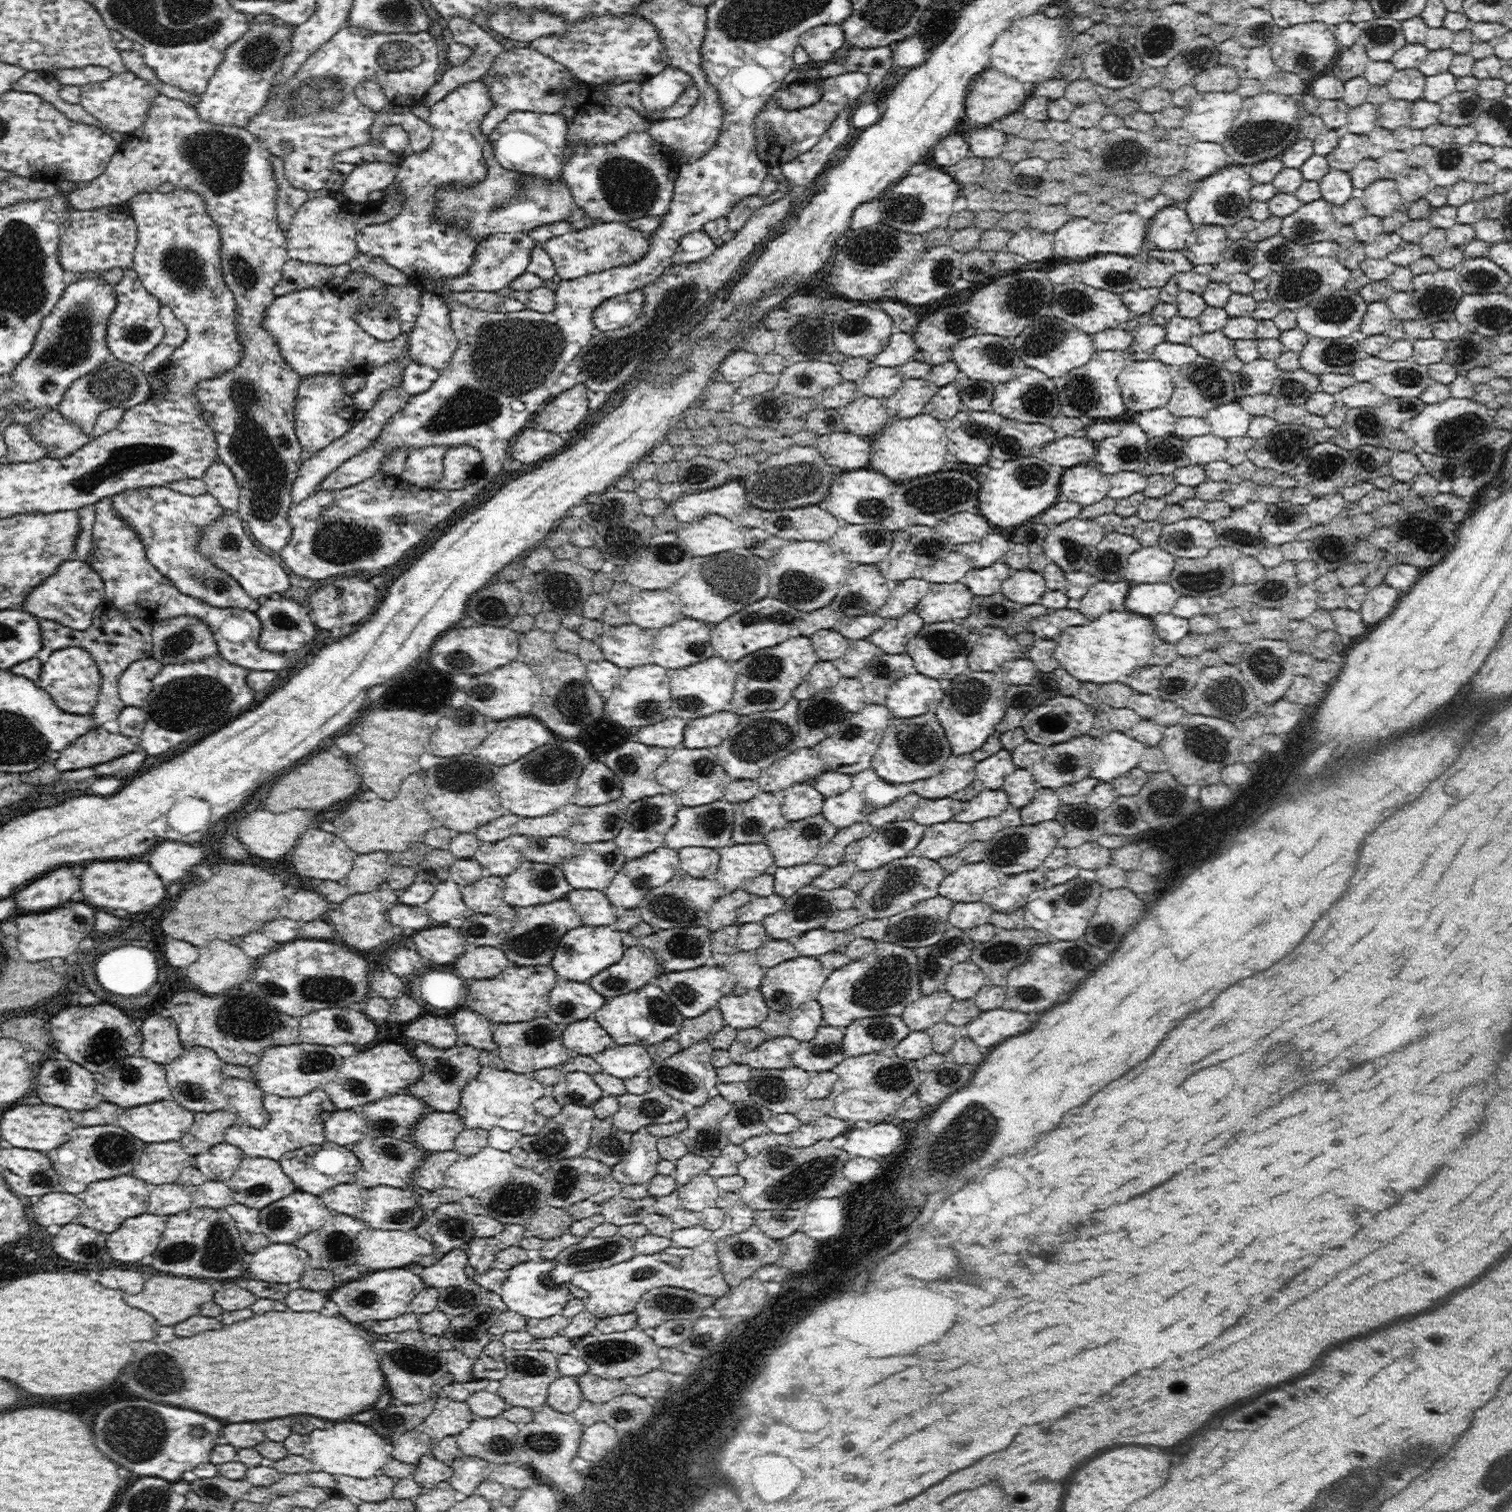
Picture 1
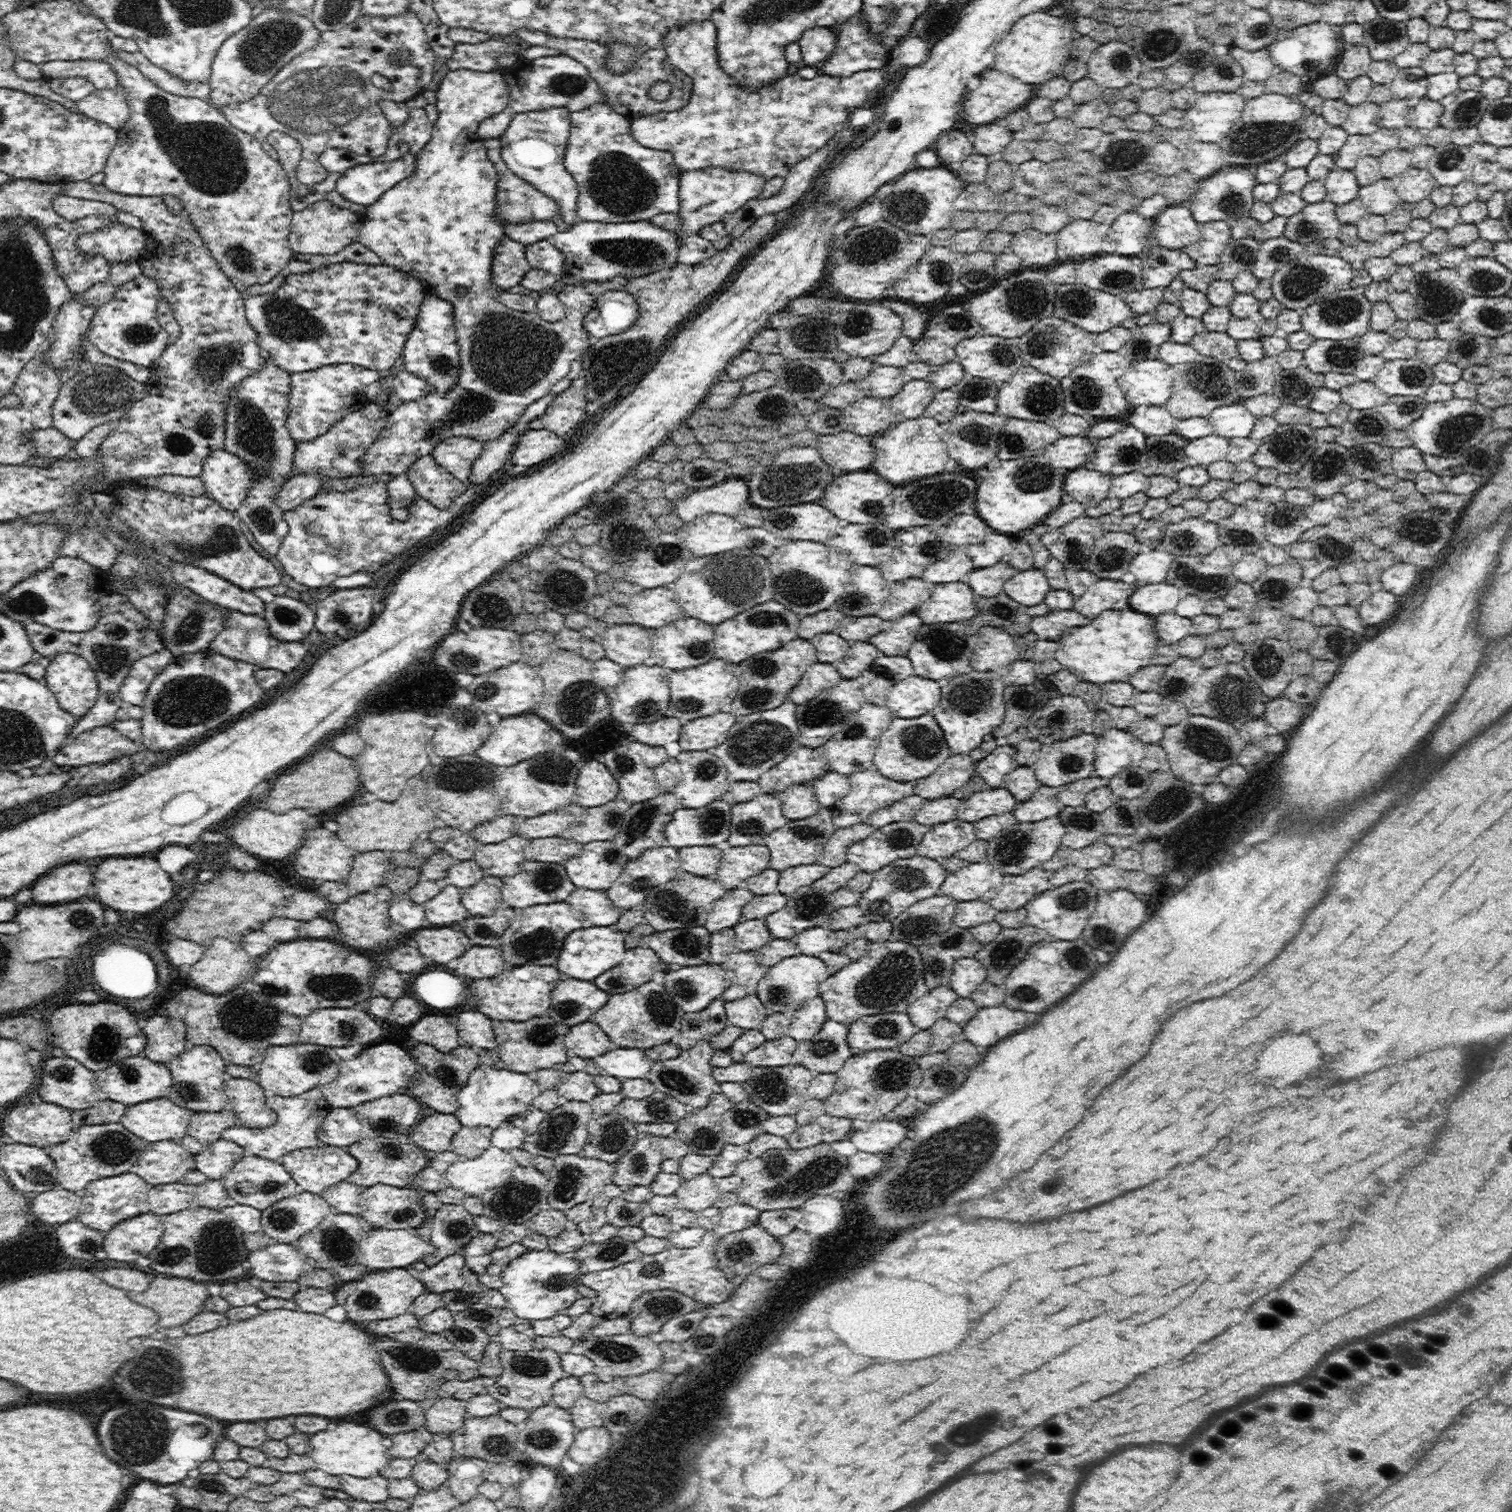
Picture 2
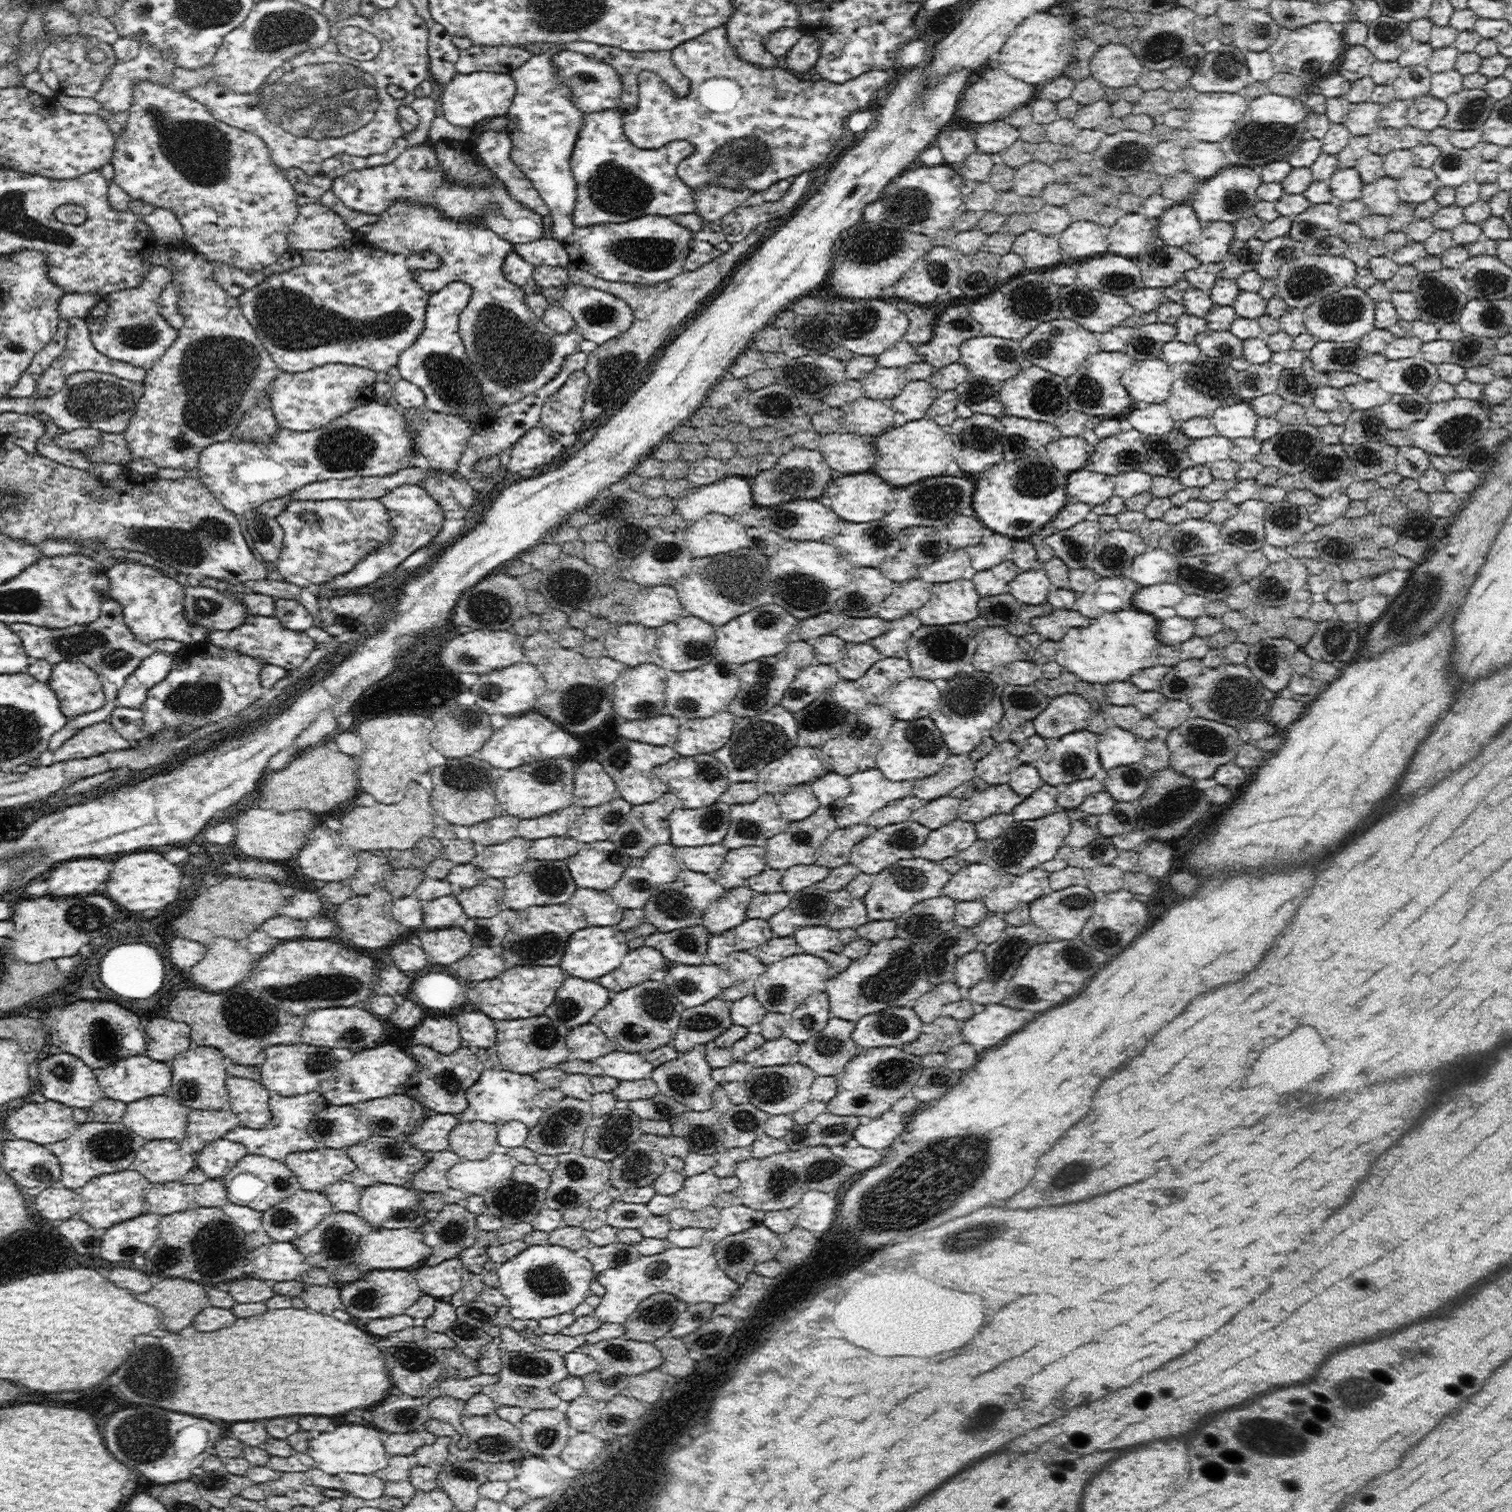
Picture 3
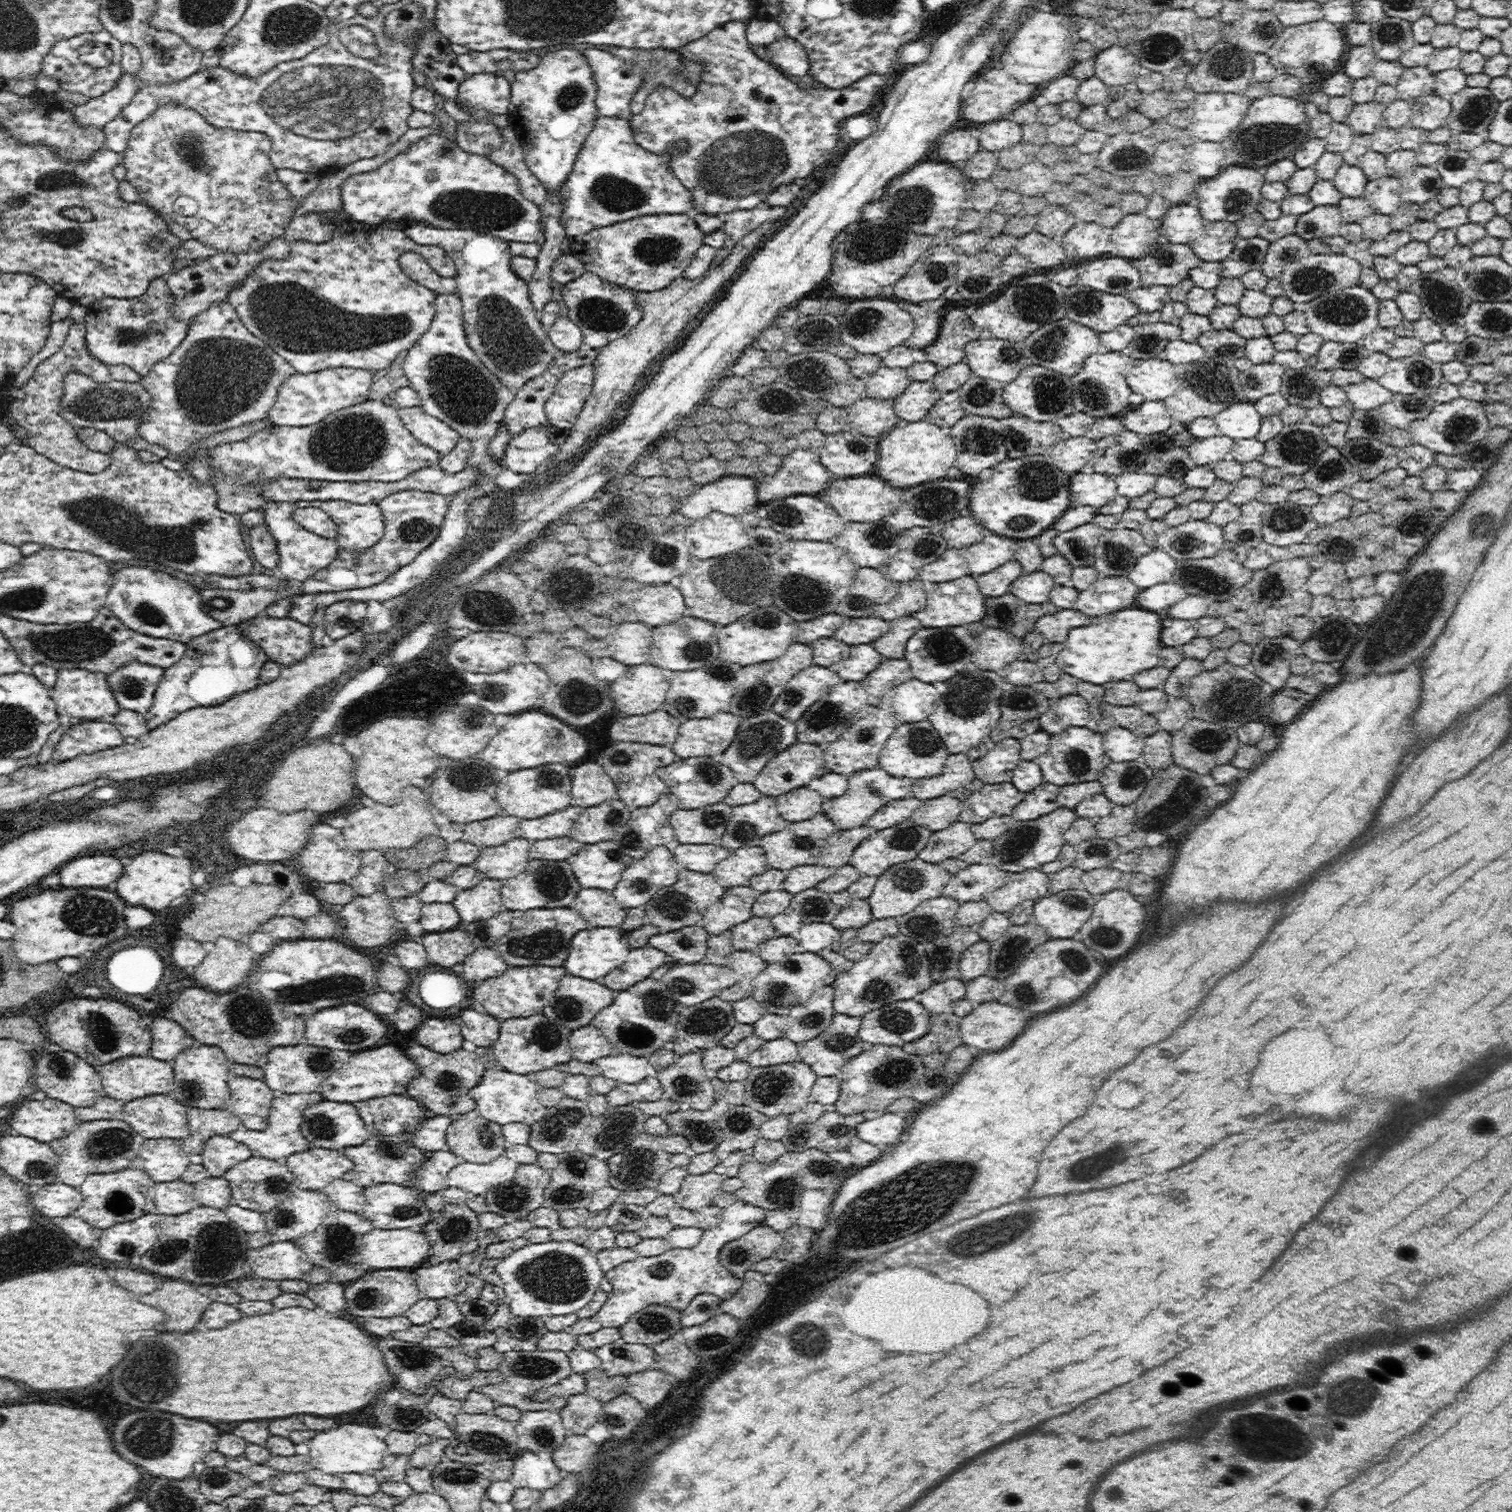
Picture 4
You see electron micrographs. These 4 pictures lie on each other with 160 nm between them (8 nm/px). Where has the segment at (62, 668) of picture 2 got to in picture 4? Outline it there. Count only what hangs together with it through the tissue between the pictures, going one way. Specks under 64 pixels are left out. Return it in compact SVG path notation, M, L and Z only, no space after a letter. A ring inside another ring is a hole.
M62 668L58 671L52 698L59 715L66 714L75 720L103 720L105 715L114 717L120 708L104 673L90 672L83 668Z

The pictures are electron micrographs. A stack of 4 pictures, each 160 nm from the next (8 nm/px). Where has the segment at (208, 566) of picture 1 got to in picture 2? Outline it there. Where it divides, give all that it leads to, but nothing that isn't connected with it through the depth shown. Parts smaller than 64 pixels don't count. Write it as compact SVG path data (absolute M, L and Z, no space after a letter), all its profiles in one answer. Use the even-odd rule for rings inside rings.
M170 561L172 565L166 567L181 587L190 589L209 603L220 607L264 617L265 603L252 592L198 566Z

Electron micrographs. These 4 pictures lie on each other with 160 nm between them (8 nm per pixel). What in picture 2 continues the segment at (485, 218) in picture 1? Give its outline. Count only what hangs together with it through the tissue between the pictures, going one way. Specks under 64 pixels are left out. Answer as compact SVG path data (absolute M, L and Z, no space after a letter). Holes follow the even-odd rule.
M499 138L485 139L485 147L487 148L487 155L494 164L495 170L498 174L498 184L496 184L496 210L494 210L494 217L504 226L510 223L525 223L530 221L548 220L550 218L557 218L559 215L559 206L555 200L534 188L530 183L522 180L511 172L504 159L501 157L500 148L501 140Z

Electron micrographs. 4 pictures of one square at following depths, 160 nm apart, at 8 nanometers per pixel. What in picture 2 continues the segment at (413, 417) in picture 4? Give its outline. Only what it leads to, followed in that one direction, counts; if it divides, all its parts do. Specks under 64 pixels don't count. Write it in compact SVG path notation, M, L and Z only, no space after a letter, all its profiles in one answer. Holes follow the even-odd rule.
M469 436L450 437L441 440L432 449L431 455L454 478L467 483L474 460L482 452L483 442Z

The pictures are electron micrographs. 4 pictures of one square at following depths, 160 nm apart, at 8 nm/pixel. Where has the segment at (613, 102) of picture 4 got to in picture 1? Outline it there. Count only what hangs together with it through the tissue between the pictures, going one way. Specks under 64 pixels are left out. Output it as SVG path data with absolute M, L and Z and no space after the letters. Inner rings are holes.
M524 44L523 48L514 47L512 50L501 52L488 73L481 79L489 89L493 101L493 108L488 110L488 114L480 125L481 131L486 136L492 134L496 130L496 126L502 120L506 120L506 116L514 111L558 113L558 110L567 106L569 93L573 89L582 90L585 86L562 64L555 62L550 56L534 51L527 44Z

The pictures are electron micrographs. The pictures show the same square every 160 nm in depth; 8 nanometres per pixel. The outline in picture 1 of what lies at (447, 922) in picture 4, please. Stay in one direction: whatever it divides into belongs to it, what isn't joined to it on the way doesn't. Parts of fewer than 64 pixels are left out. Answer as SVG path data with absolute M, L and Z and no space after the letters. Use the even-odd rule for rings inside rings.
M452 878L435 885L432 898L425 902L425 909L432 920L432 925L446 924L452 918L464 919L471 913L466 906L461 888Z

